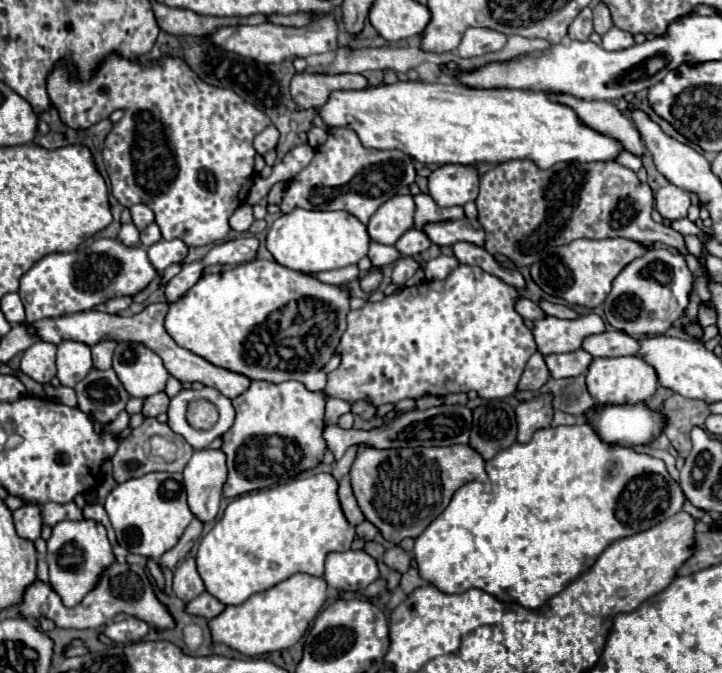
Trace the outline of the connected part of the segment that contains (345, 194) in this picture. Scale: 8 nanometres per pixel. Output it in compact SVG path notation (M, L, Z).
M329 129L329 137L315 149L313 161L287 185L287 193L281 201L281 211L291 213L293 209L313 211L349 211L361 223L369 217L401 187L409 187L415 181L415 167L411 157L403 151L377 151L361 145L353 131Z

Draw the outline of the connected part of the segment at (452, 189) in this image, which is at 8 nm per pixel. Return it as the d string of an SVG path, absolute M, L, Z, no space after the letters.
M443 165L429 175L429 195L439 207L465 205L479 195L479 173L475 165Z

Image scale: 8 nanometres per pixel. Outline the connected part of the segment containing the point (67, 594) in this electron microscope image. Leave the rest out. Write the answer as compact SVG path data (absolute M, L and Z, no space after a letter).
M65 519L53 527L53 533L47 541L49 583L61 595L65 607L75 607L89 593L89 587L97 583L97 575L113 561L115 557L107 541L107 529L103 527L103 523L93 519Z

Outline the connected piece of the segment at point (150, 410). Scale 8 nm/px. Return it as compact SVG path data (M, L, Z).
M157 393L145 399L141 413L143 417L157 417L159 413L165 413L167 407L169 407L169 397L165 393Z

